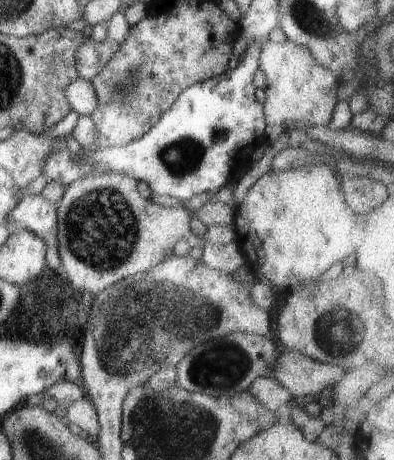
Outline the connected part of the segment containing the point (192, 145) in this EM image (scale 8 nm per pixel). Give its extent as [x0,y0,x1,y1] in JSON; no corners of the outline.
[67,43,265,202]

